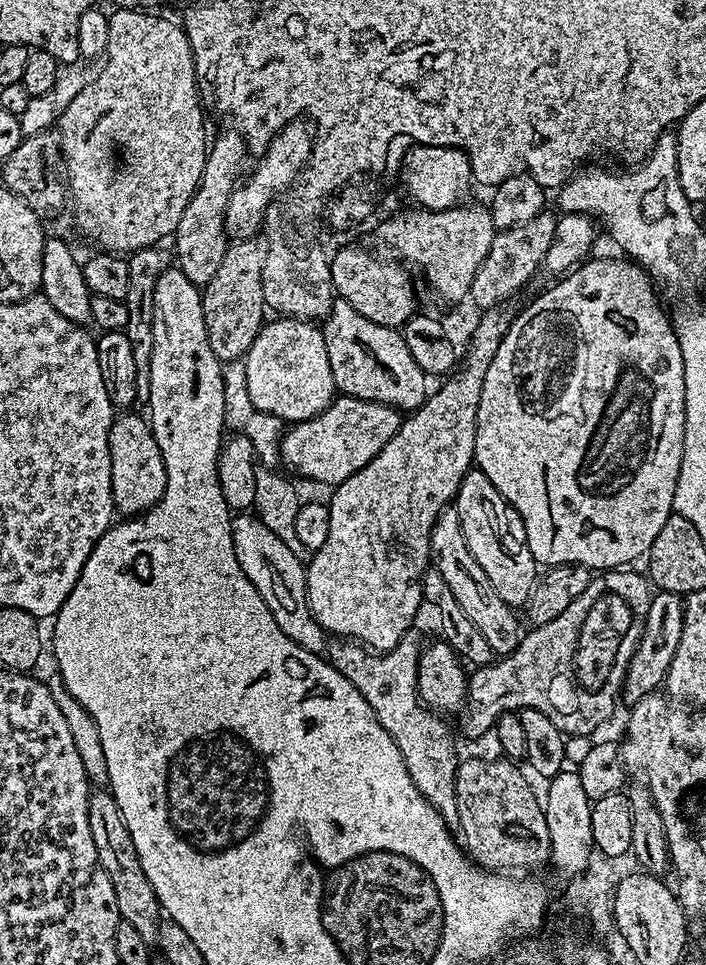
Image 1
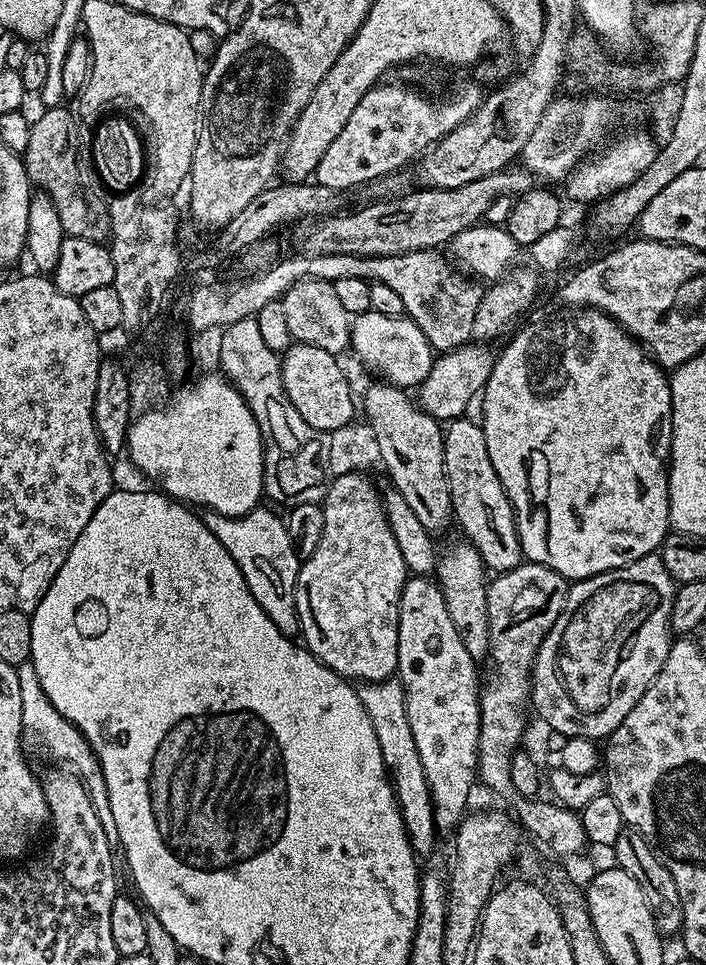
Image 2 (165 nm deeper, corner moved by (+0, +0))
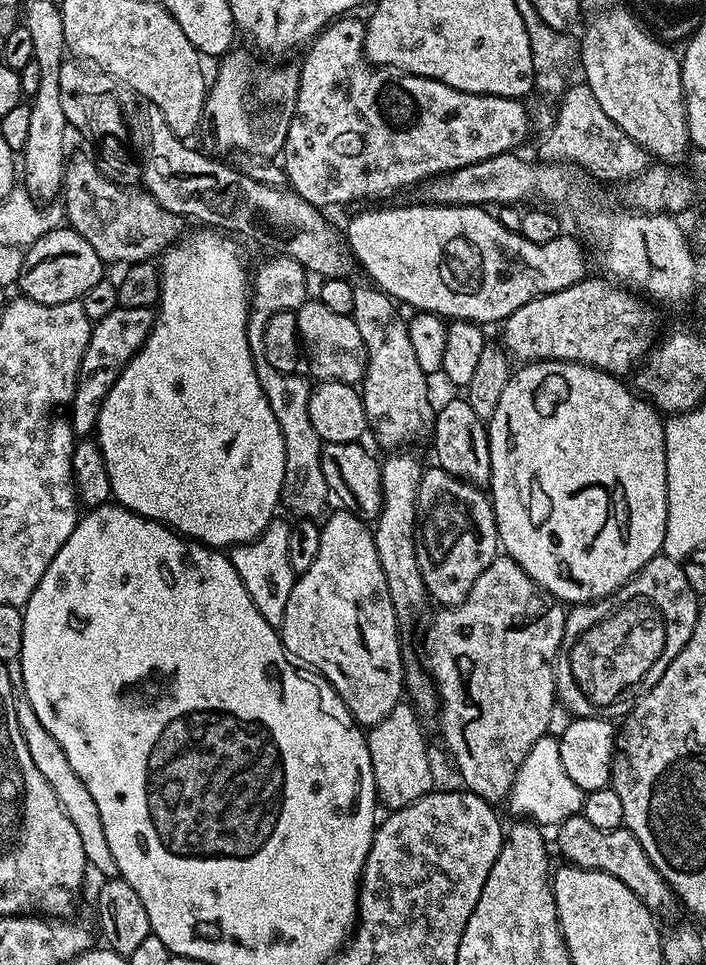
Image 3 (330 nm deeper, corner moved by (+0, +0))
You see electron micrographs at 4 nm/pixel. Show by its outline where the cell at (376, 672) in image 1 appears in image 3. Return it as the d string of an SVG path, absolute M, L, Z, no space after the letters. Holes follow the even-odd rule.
M402 702L382 718L382 722L367 729L370 762L374 770L376 799L385 809L405 808L426 793L433 791L432 760L428 757L428 744L420 729L421 713L411 703Z

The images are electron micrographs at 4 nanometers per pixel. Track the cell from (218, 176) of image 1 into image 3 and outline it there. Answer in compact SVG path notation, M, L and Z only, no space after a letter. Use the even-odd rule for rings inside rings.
M236 46L223 55L216 81L213 84L211 81L204 98L198 140L203 151L216 158L227 157L227 152L265 158L275 157L275 152L276 155L283 153L286 134L294 118L300 89L299 67L294 63L267 68L248 52Z

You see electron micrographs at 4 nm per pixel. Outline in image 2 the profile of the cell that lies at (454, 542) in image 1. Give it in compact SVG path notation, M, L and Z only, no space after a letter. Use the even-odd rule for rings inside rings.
M375 382L364 392L364 412L378 438L379 463L388 471L391 487L406 498L425 529L436 534L453 519L450 486L444 469L444 433L441 421L420 409L407 391L387 382Z

